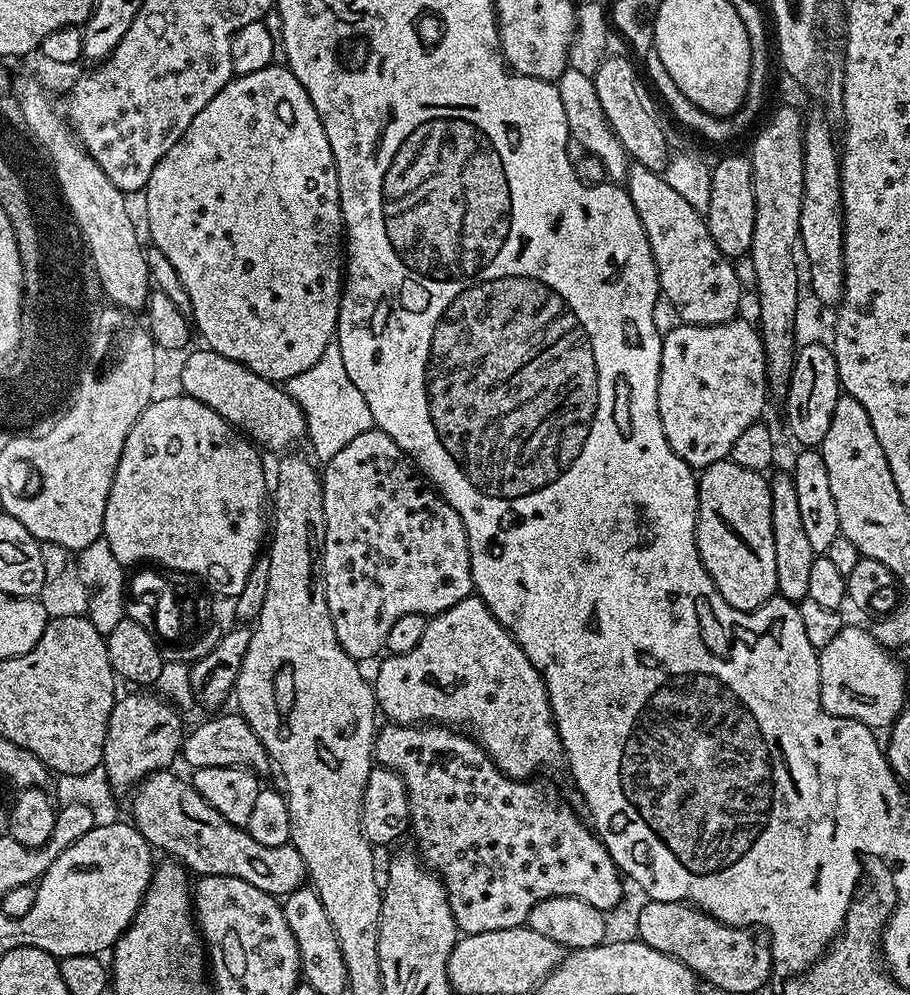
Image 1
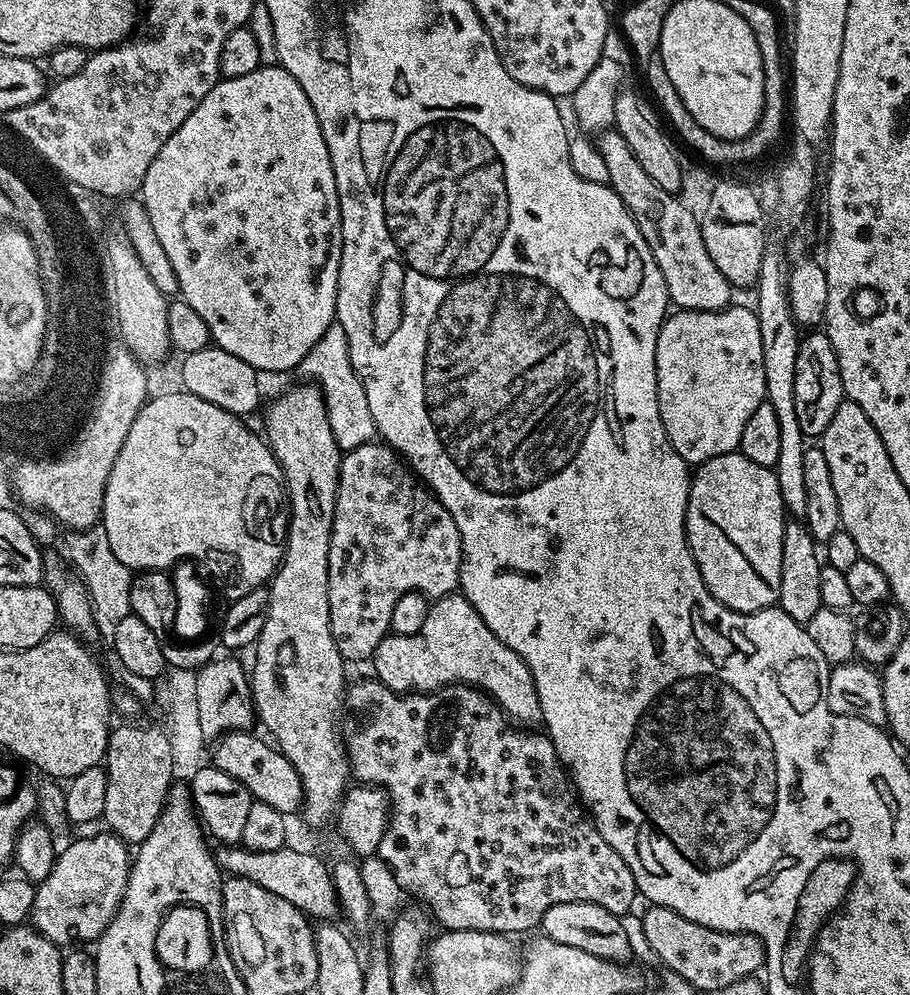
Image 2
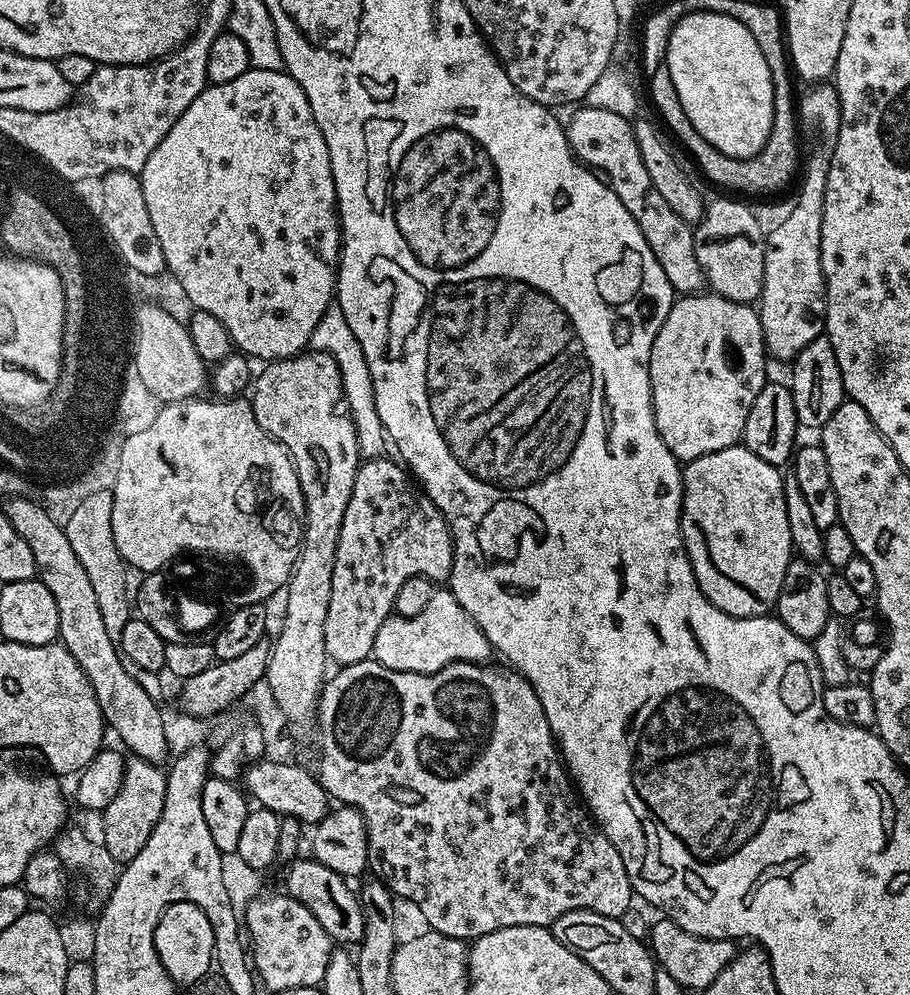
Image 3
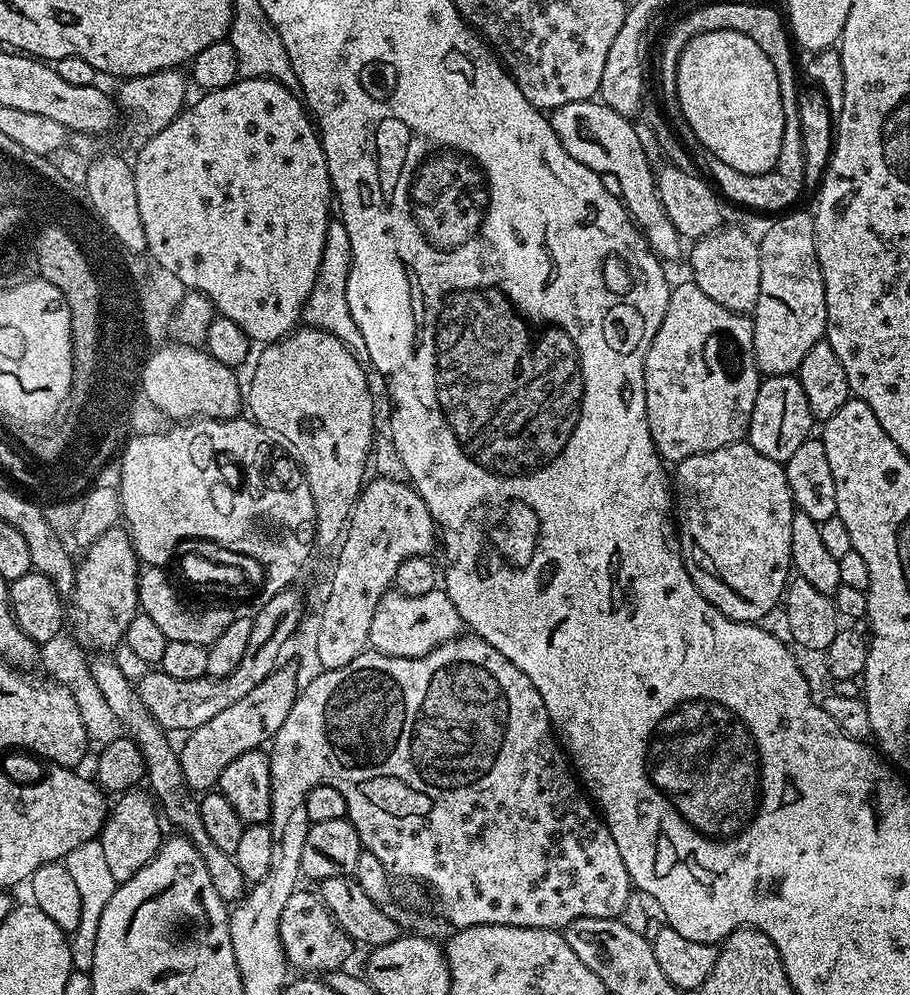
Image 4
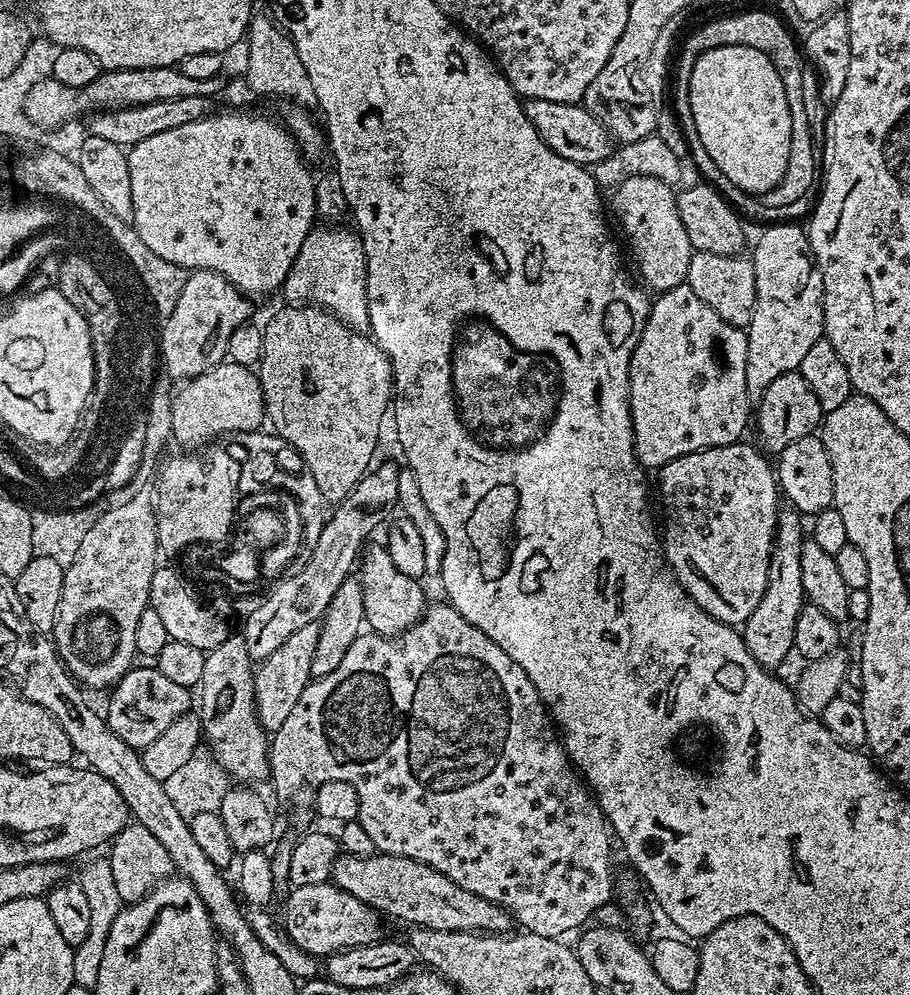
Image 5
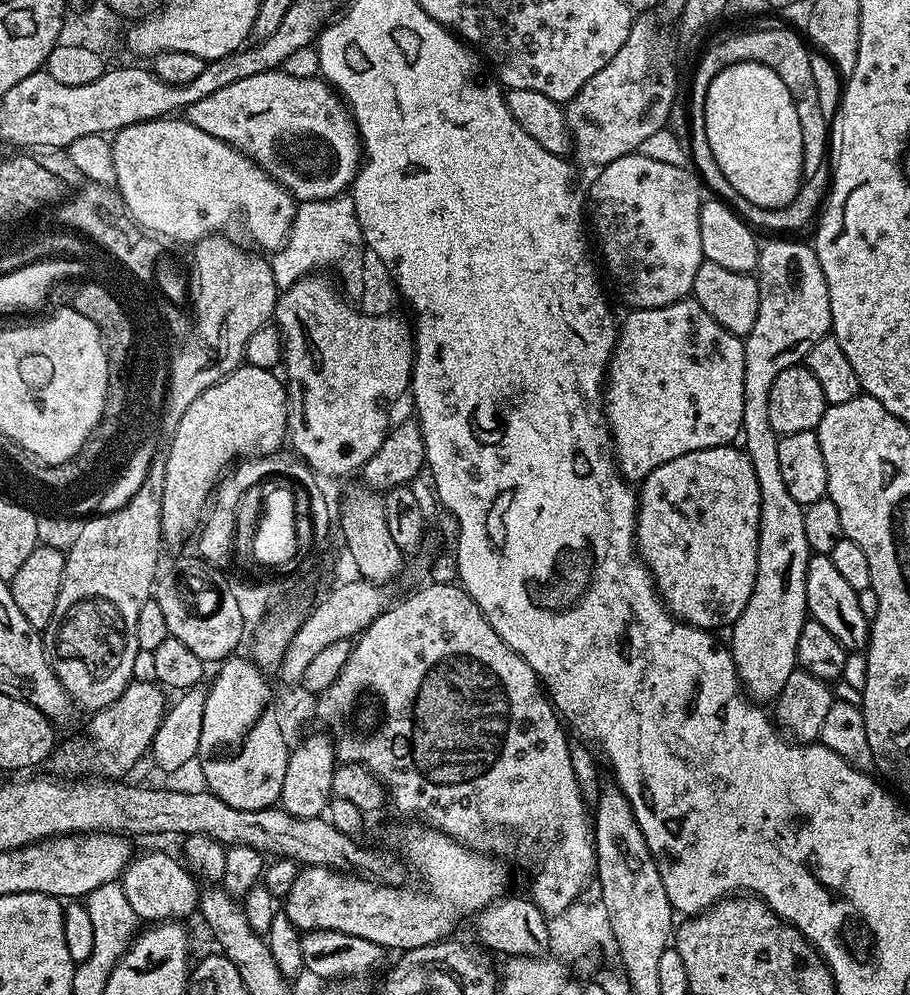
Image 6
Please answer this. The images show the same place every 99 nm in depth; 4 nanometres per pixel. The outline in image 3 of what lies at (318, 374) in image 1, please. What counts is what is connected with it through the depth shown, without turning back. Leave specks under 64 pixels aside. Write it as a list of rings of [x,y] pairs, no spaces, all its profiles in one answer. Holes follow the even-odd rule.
[[[332,303],[327,308],[326,314],[319,319],[311,335],[309,349],[329,353],[338,362],[342,374],[345,404],[355,423],[360,455],[365,459],[379,459],[385,453],[383,452],[385,448],[386,450],[388,448],[388,439],[384,431],[384,423],[381,422],[374,403],[374,386],[373,379],[370,378],[369,363],[366,362],[366,356],[362,354],[362,346],[359,345],[358,338],[354,337],[354,332],[350,329],[350,324],[346,322],[339,304]]]

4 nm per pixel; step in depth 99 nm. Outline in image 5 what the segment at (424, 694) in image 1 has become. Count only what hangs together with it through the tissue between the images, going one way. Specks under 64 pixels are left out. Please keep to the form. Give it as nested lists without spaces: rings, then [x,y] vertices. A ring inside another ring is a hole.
[[[387,547],[371,548],[363,553],[358,564],[358,579],[364,591],[364,619],[367,627],[378,636],[399,636],[419,622],[426,611],[424,592],[420,589],[422,584],[420,580],[402,574],[402,570],[390,562]]]

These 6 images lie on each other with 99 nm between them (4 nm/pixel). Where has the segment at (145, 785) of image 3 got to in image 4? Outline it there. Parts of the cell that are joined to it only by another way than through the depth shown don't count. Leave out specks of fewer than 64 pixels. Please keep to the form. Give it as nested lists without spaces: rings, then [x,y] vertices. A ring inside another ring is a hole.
[[[125,791],[117,799],[121,800],[116,805],[114,803],[111,805],[98,837],[110,874],[114,874],[118,882],[128,880],[135,872],[142,870],[142,866],[146,866],[146,862],[154,858],[162,843],[162,835],[160,836],[162,820],[158,815],[157,805],[147,791],[144,791],[145,793],[138,791]]]

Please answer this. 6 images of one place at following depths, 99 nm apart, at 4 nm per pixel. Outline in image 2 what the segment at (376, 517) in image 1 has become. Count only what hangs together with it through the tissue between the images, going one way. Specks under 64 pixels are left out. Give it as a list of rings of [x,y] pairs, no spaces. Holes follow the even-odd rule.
[[[371,442],[343,453],[330,534],[328,601],[334,646],[338,646],[338,654],[342,654],[344,661],[371,661],[376,647],[389,635],[394,605],[407,592],[420,592],[429,598],[453,595],[460,587],[463,557],[454,518],[394,449],[383,442]]]

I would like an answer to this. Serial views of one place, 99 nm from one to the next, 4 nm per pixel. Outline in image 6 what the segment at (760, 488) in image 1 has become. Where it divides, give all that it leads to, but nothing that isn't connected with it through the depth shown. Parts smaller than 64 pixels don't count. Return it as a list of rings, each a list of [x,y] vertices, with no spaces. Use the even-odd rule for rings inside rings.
[[[739,447],[703,448],[682,454],[647,476],[638,488],[636,551],[644,561],[665,608],[695,628],[727,629],[746,610],[758,570],[760,495],[754,466]]]

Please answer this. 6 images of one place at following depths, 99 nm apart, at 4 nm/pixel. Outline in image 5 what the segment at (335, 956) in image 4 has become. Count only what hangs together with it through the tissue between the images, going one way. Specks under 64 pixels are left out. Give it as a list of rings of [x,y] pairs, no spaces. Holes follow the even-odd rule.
[[[331,882],[292,888],[282,912],[282,927],[289,939],[301,950],[317,958],[327,958],[334,952],[343,952],[345,948],[375,944],[382,936],[381,917],[367,904],[346,894],[346,890]]]

